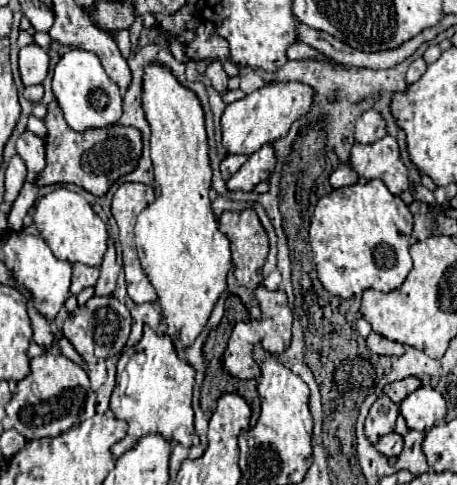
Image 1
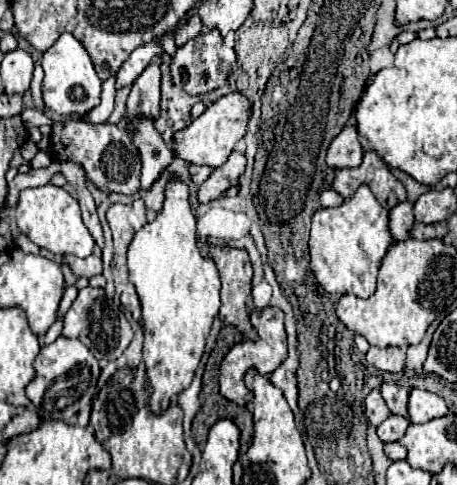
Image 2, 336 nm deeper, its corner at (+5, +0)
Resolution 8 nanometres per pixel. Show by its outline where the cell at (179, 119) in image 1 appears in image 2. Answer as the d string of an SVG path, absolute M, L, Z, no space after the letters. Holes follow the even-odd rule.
M171 174L171 180L165 186L165 200L163 208L157 212L157 216L147 222L131 240L127 250L127 262L129 262L129 278L135 284L135 290L141 300L143 308L143 332L145 332L145 344L143 344L143 360L147 368L147 378L153 388L153 394L149 398L149 408L155 414L161 414L167 410L167 406L177 398L181 390L185 390L191 384L191 378L201 362L205 338L209 336L213 318L219 312L219 288L221 278L217 272L217 266L211 258L203 258L201 250L197 246L197 230L195 230L195 212L189 202L189 186L177 178L177 174Z

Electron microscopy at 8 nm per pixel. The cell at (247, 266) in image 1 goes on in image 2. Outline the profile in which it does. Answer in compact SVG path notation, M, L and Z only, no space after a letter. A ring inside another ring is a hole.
M211 246L207 254L217 264L217 270L219 270L219 276L221 276L221 282L223 282L223 286L221 286L221 310L219 310L219 318L223 320L223 324L237 326L243 332L245 338L255 340L257 338L257 330L249 322L249 314L253 312L255 306L253 306L253 298L251 298L253 268L251 268L247 250L237 250L237 248L231 248L231 246L223 246L223 248Z

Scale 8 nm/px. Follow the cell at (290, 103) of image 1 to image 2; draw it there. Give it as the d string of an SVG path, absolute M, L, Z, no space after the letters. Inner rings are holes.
M231 92L215 100L183 132L175 134L175 152L191 164L205 164L211 168L219 168L227 162L235 144L245 136L249 118L251 118L251 100L245 98L241 92Z

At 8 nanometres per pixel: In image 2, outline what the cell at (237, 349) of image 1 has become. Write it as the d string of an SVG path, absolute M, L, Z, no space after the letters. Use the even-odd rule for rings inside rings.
M265 308L265 310L253 310L251 314L251 324L257 328L259 338L253 340L243 340L239 344L235 344L223 358L221 362L221 376L219 376L219 384L221 384L221 394L239 404L245 406L251 402L253 394L251 390L243 384L243 376L249 368L257 368L259 374L271 374L285 358L287 358L287 336L285 336L285 328L283 328L283 312L279 308Z

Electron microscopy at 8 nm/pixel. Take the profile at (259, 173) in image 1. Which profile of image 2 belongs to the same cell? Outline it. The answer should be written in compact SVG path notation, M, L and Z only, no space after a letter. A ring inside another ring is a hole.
M233 152L231 158L223 166L215 168L213 174L199 186L199 202L207 204L223 196L243 176L245 164L247 164L245 154Z

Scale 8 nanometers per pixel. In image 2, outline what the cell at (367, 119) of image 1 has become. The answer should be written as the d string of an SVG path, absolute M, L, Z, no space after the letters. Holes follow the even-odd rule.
M347 124L341 134L333 140L327 152L327 164L331 168L353 168L359 166L363 158L363 148L359 142L359 134L355 124Z

